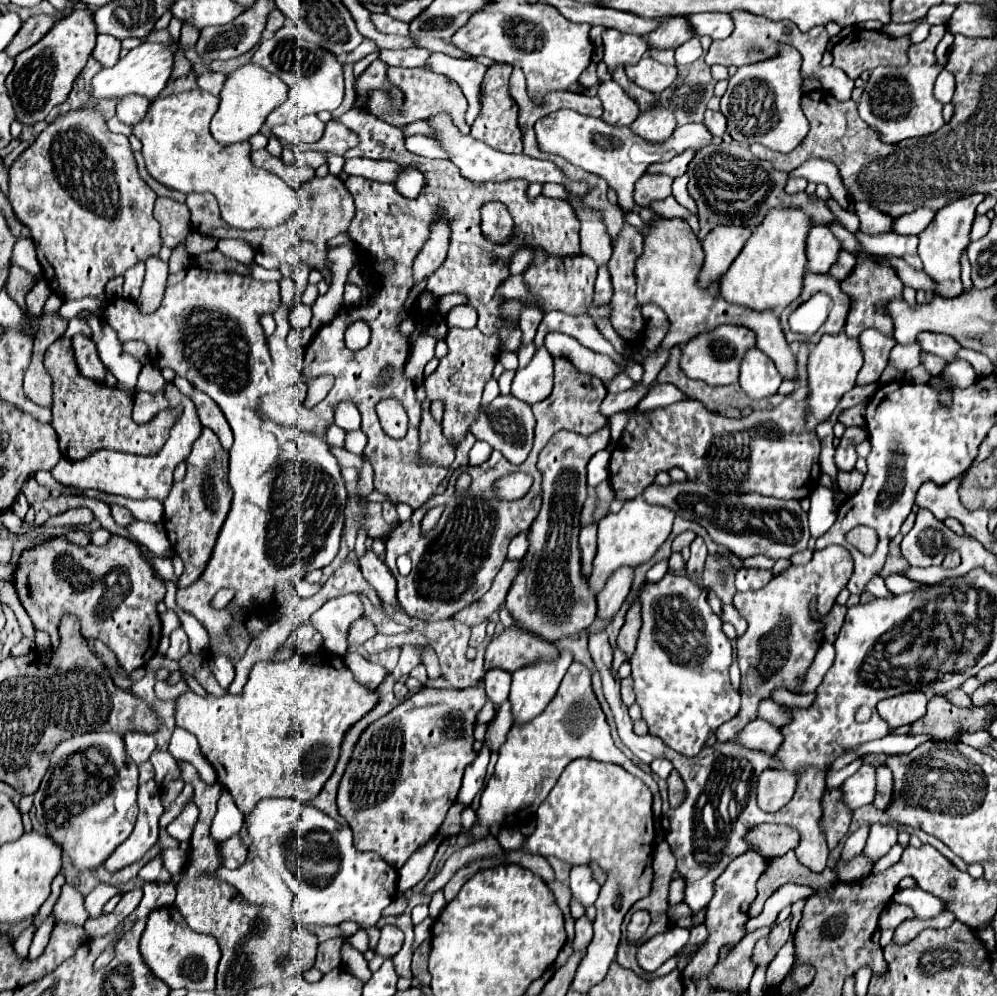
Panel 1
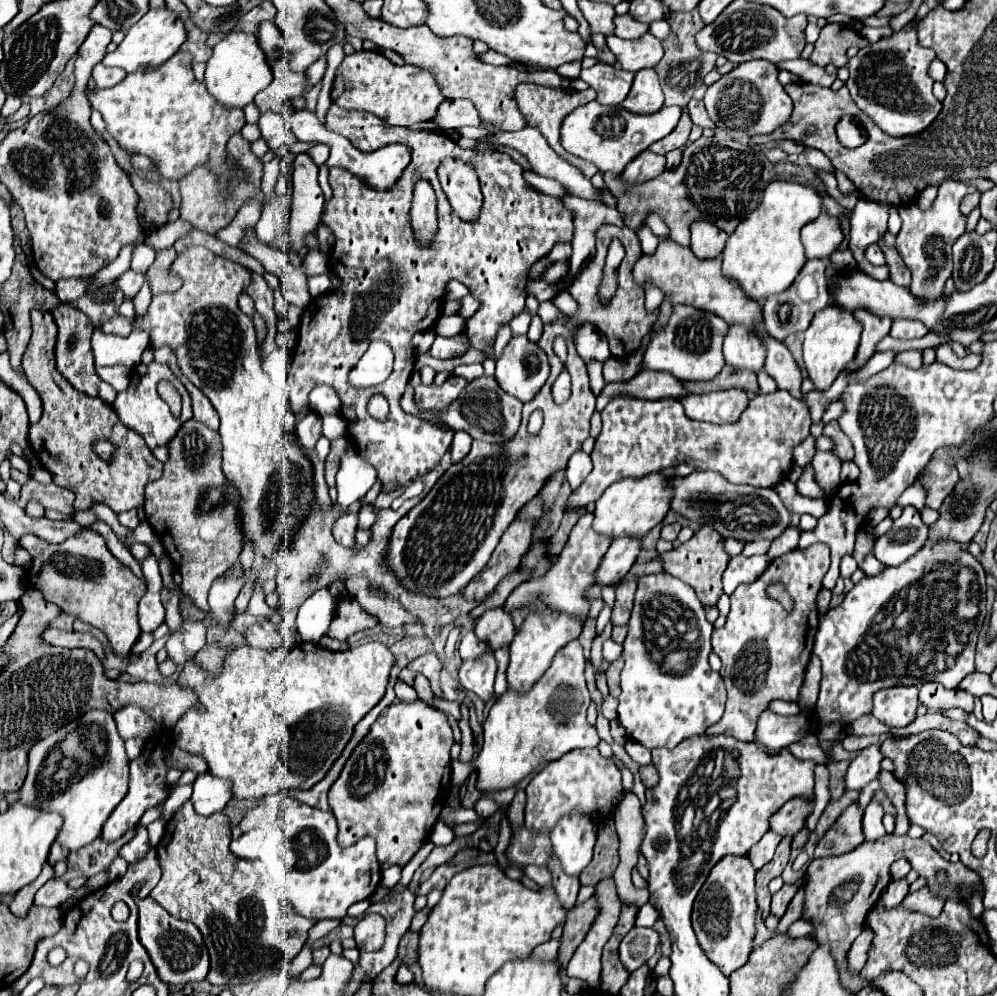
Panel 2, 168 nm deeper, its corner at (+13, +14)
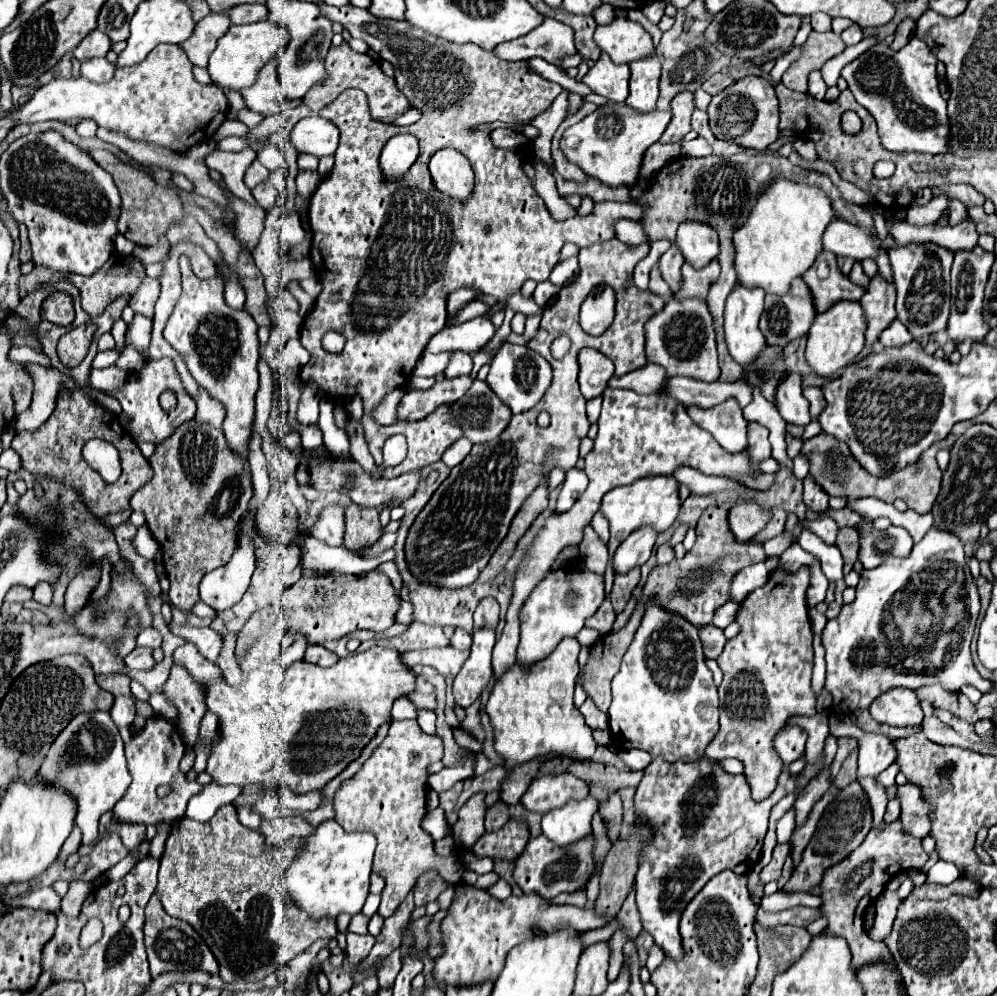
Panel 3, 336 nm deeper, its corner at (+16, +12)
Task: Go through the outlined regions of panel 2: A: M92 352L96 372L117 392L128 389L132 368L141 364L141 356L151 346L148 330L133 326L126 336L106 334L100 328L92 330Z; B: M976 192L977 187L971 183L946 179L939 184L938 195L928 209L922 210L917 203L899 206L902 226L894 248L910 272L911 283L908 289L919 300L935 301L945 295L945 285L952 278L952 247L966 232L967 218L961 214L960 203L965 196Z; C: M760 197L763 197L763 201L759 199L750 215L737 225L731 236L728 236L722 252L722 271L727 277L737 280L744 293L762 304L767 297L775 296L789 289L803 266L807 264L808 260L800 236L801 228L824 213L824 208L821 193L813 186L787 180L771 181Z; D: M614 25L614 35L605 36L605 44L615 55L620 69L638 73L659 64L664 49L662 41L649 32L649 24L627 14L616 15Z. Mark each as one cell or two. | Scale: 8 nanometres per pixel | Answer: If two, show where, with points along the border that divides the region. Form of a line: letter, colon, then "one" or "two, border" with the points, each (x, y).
A: two, border (96, 368), (115, 364), (123, 364), (131, 368)
B: one
C: one
D: two, border (648, 32), (644, 32), (639, 37), (633, 39), (614, 35)

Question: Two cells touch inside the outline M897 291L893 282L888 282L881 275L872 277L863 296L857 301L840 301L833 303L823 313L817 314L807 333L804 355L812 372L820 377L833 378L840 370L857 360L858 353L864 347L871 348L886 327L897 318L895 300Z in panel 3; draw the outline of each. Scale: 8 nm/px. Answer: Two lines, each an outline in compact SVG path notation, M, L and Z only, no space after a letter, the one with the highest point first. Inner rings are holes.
M879 274L871 278L864 295L859 299L867 322L865 347L871 348L886 327L897 318L896 298L897 291L893 282L886 281Z
M840 301L833 303L823 313L817 314L807 333L807 343L804 355L806 363L812 372L820 377L833 378L840 370L857 360L858 353L865 347L865 329L867 328L864 310L857 301Z

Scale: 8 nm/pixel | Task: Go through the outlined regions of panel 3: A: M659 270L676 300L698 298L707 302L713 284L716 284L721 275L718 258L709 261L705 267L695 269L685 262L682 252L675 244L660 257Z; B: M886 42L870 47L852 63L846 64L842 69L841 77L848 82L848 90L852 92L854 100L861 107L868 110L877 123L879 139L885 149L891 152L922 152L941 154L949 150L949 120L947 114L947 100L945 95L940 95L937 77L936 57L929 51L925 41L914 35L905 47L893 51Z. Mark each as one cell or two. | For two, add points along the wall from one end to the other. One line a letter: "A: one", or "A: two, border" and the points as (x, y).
A: two, border (685, 262), (680, 267), (678, 288), (672, 293)
B: one

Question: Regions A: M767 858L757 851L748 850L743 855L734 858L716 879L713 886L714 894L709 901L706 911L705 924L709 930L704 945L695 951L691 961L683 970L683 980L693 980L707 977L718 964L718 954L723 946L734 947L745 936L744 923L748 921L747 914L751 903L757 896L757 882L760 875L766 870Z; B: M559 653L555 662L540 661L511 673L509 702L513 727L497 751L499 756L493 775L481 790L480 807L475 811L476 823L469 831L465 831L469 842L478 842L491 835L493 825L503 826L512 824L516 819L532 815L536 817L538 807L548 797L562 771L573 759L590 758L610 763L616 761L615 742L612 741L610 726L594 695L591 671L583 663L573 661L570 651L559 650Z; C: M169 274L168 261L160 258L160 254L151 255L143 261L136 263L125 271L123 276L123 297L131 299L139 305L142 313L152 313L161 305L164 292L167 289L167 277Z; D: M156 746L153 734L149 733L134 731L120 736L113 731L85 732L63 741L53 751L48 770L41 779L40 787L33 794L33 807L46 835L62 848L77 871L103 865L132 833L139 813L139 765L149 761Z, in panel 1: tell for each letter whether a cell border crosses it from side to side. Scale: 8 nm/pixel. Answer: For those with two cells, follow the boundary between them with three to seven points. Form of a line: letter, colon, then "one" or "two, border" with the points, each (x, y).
A: one
B: two, border (573, 661), (567, 667), (557, 691), (546, 706), (528, 722), (513, 725)
C: two, border (145, 260), (143, 282), (135, 302)
D: two, border (123, 736), (122, 743), (125, 752), (138, 766)

